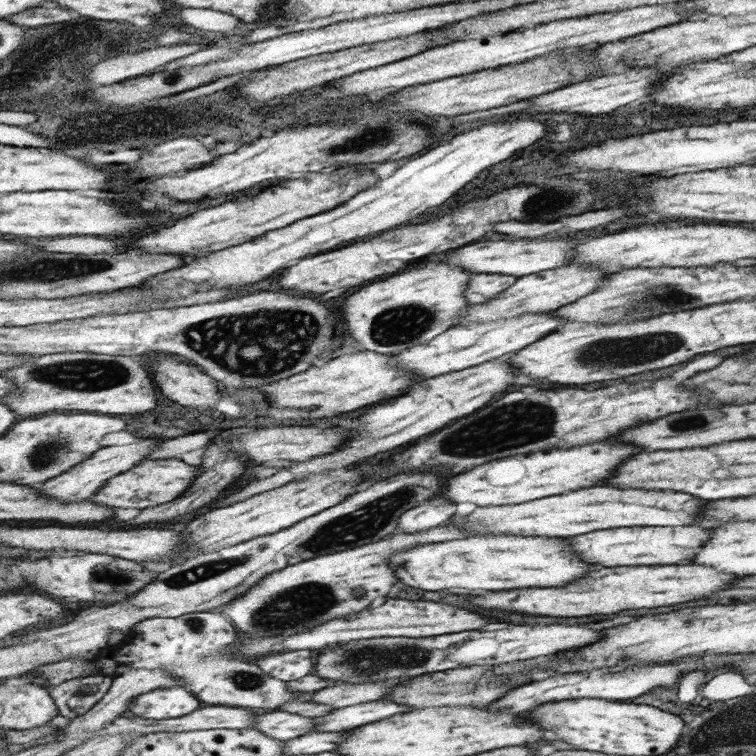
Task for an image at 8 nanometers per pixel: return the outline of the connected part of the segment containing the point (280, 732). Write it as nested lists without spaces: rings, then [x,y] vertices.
[[[279,710],[261,714],[257,721],[255,730],[261,730],[263,733],[282,741],[318,732],[318,723],[313,717],[301,716],[301,714],[287,711]]]

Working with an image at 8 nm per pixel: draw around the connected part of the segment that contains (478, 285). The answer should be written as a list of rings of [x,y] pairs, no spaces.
[[[475,274],[467,286],[467,301],[472,305],[493,301],[518,280],[519,277],[506,274]]]

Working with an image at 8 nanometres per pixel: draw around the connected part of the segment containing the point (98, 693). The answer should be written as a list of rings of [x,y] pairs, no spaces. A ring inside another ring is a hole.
[[[91,675],[90,677],[65,681],[58,685],[47,685],[59,707],[59,714],[69,719],[89,712],[109,692],[114,677]]]

